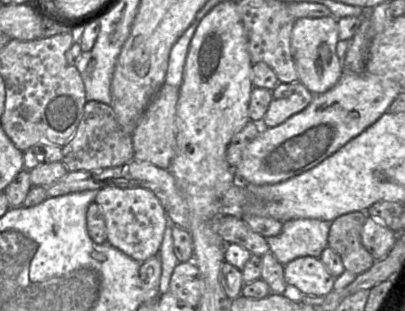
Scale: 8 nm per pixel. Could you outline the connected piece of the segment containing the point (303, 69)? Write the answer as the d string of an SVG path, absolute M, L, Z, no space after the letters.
M334 16L298 18L291 33L291 49L301 82L314 95L334 87L342 76L342 61L336 53L338 22Z

